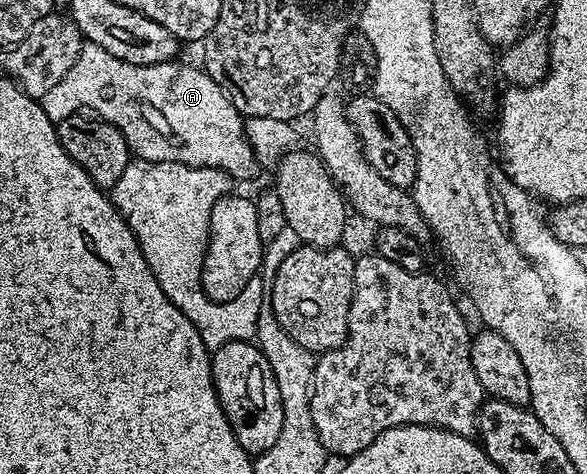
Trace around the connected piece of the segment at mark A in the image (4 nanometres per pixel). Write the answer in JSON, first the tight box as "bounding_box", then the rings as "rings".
{"bounding_box":[59,43,257,181],"rings":[[[82,43],[79,58],[75,58],[75,66],[67,70],[59,84],[77,84],[73,92],[77,92],[77,96],[85,96],[85,108],[81,104],[65,104],[65,108],[61,108],[61,120],[88,110],[109,124],[114,124],[123,134],[130,153],[140,160],[179,162],[196,168],[221,169],[236,181],[251,179],[257,172],[256,149],[244,133],[241,113],[204,67],[192,68],[189,64],[177,63],[168,60],[162,64],[132,64],[115,58],[115,54],[107,54],[103,46]]]}

